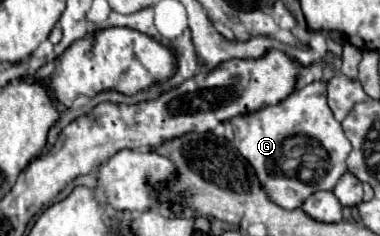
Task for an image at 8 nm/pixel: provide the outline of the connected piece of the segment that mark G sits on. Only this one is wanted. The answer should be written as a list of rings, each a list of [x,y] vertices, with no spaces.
[[[314,81],[290,93],[278,105],[270,105],[270,107],[264,107],[264,109],[246,113],[246,115],[238,115],[230,123],[234,127],[236,149],[250,161],[250,165],[254,167],[258,175],[260,185],[264,185],[264,191],[268,193],[268,197],[272,197],[272,203],[284,209],[302,207],[302,203],[316,191],[332,191],[338,179],[346,173],[346,157],[352,151],[352,145],[346,139],[340,123],[334,119],[326,103],[324,81]]]

